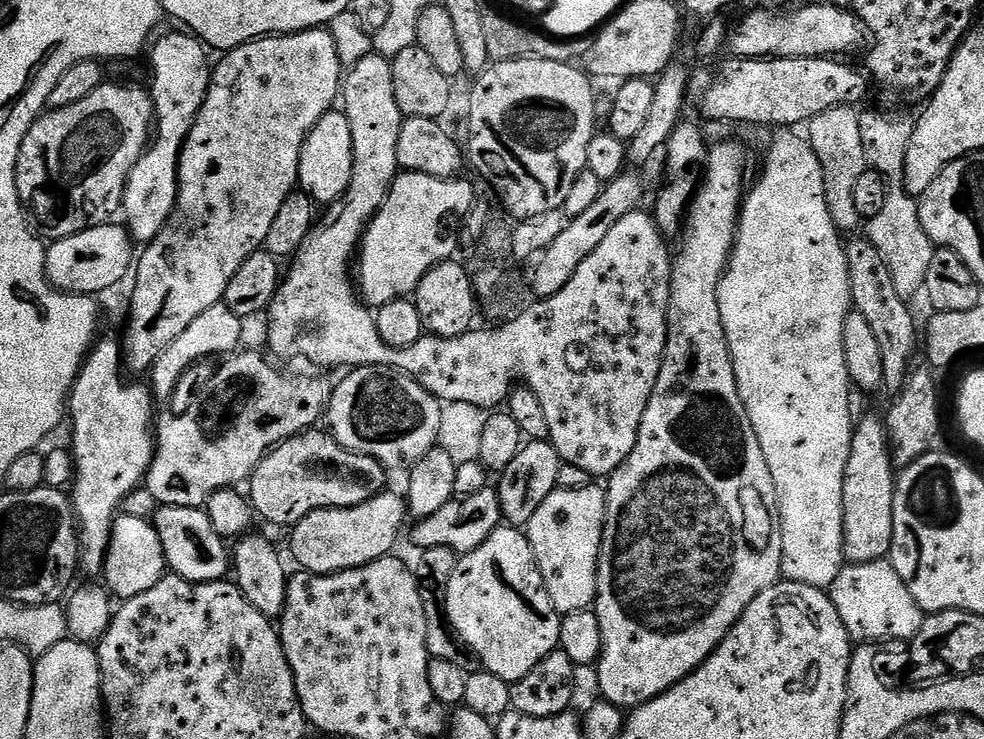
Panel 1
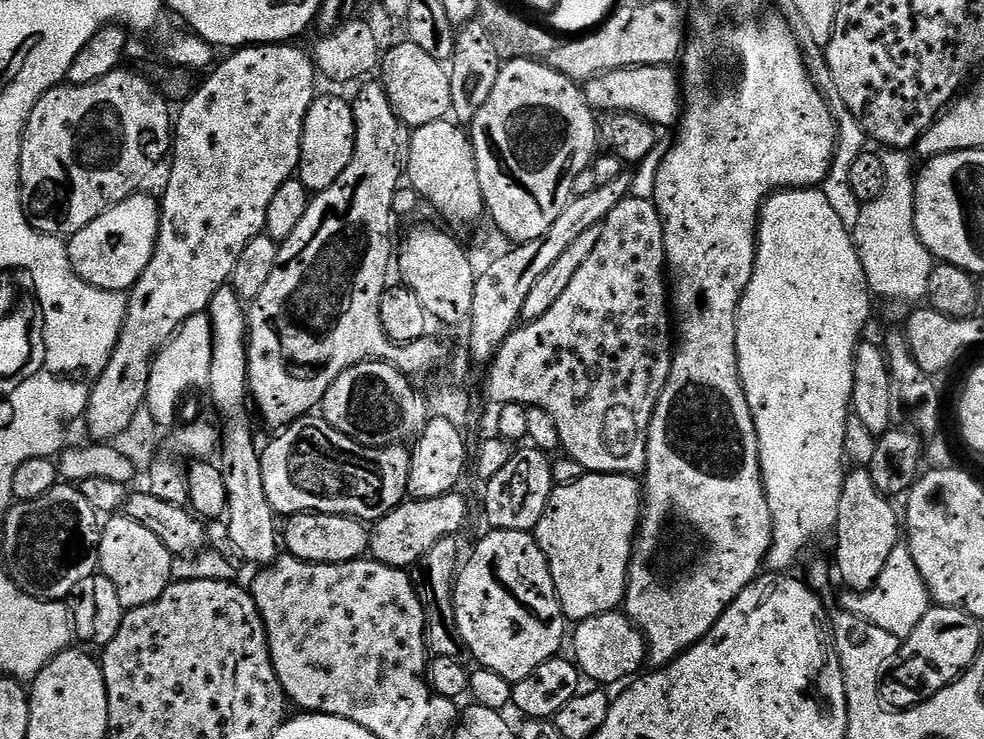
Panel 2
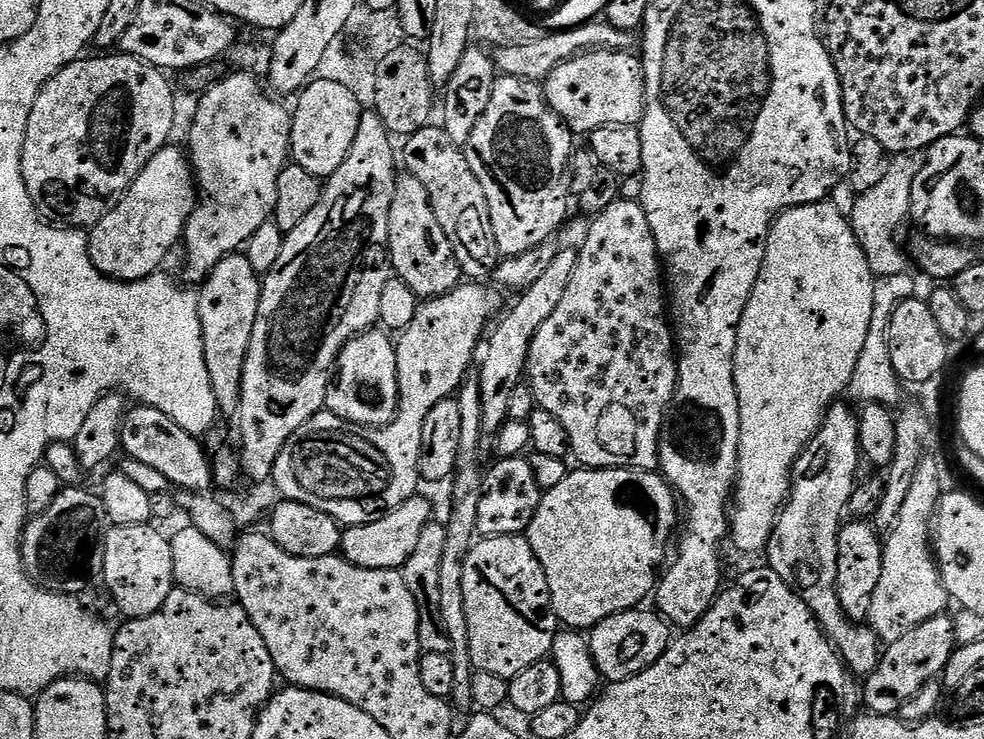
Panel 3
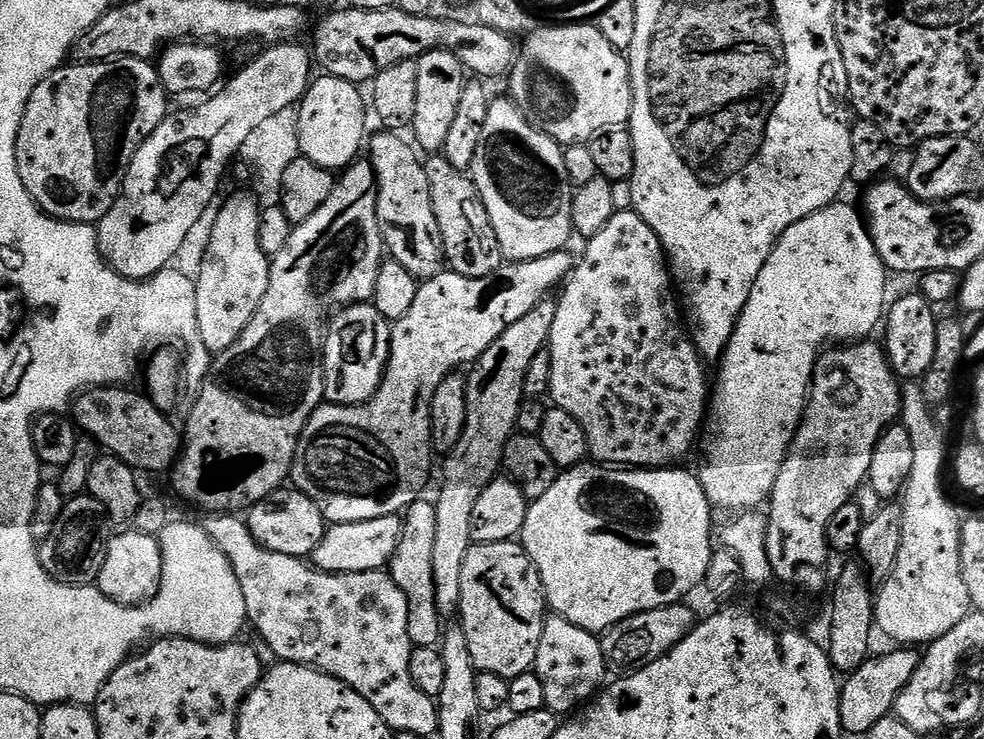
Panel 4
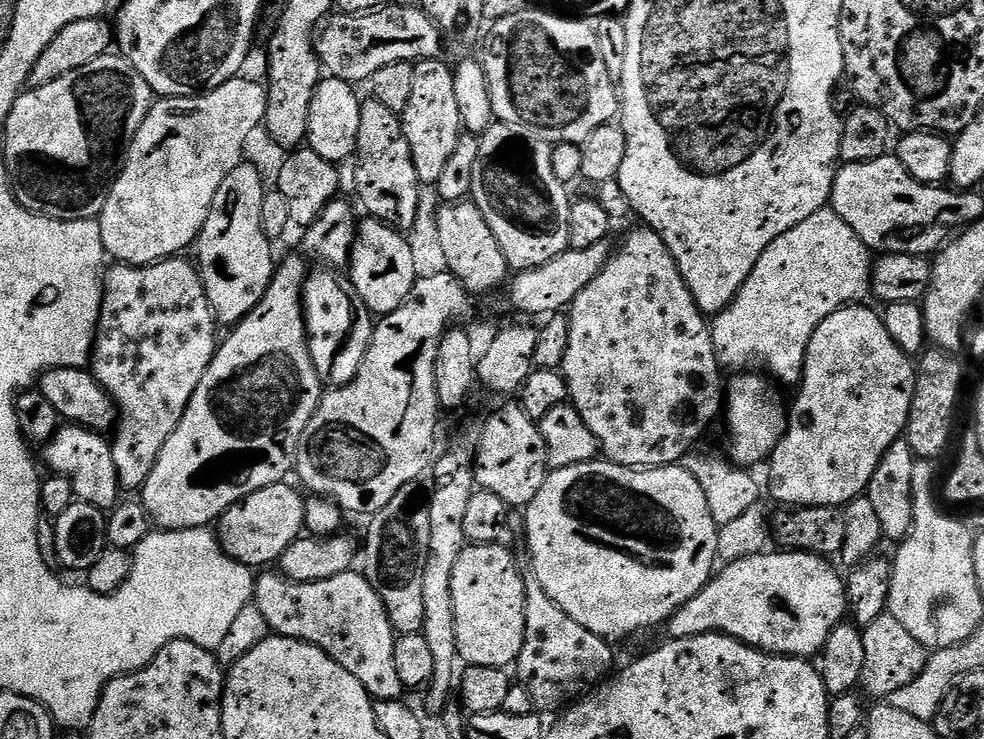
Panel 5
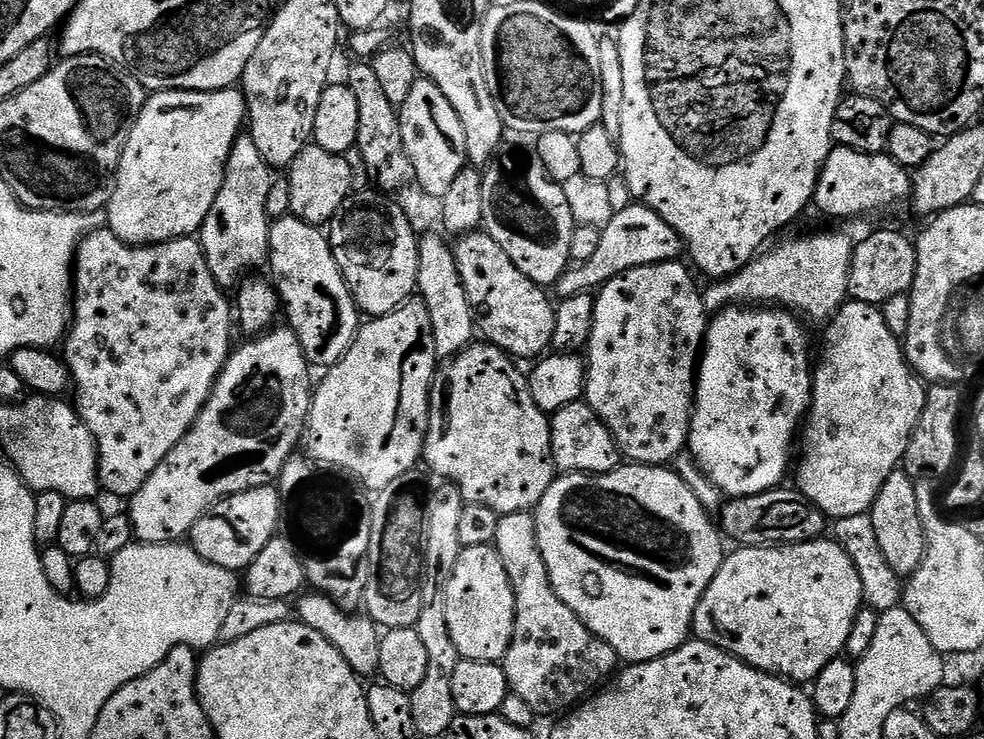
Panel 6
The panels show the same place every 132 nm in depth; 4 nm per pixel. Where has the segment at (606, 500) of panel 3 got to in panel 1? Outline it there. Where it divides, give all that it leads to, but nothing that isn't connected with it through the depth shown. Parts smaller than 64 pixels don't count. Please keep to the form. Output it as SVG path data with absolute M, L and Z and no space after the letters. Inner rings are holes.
M589 486L582 490L562 490L557 488L538 506L534 518L530 518L526 535L530 546L534 550L534 558L538 570L544 579L546 590L550 594L550 602L561 614L569 612L583 612L593 607L596 599L596 567L598 566L598 550L602 542L604 529L605 489Z

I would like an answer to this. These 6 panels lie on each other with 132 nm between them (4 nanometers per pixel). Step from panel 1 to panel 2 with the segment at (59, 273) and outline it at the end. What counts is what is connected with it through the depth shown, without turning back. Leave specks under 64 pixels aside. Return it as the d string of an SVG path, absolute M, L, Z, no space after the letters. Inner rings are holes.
M144 195L127 196L122 203L94 218L90 226L78 230L78 234L67 241L73 270L90 286L124 294L136 285L142 270L150 266L150 258L160 237L162 208L157 197L155 200Z

